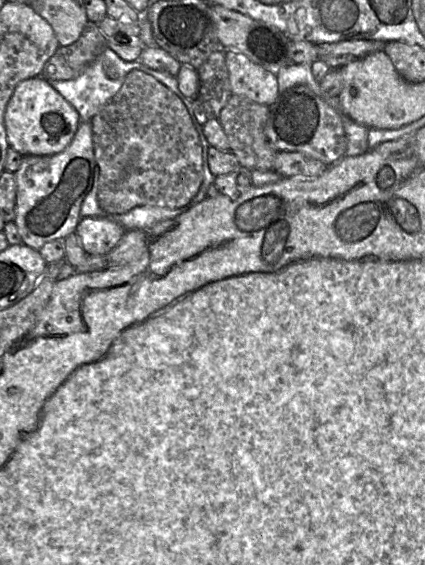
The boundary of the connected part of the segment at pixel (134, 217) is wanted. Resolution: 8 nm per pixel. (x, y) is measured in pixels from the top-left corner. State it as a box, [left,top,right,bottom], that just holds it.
[105,205,188,230]

